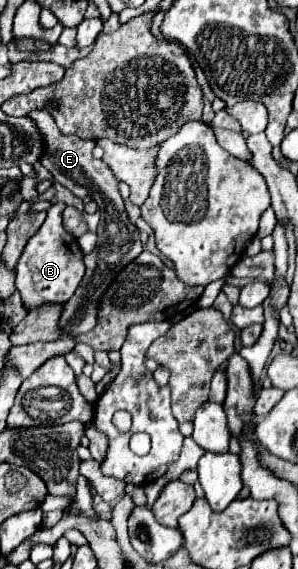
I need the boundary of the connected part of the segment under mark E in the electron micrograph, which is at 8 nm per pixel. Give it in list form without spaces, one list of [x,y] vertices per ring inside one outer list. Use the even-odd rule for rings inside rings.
[[[34,111],[34,113],[30,113],[30,117],[34,117],[34,121],[38,121],[38,125],[42,125],[42,131],[46,133],[46,141],[50,141],[50,145],[46,147],[46,157],[42,157],[40,163],[52,173],[54,181],[62,183],[76,197],[84,197],[84,195],[120,197],[118,181],[112,175],[112,171],[108,169],[108,165],[102,159],[92,157],[92,149],[96,145],[94,141],[84,141],[84,139],[74,137],[74,135],[62,135],[58,131],[58,127],[54,125],[54,119],[46,111]]]

